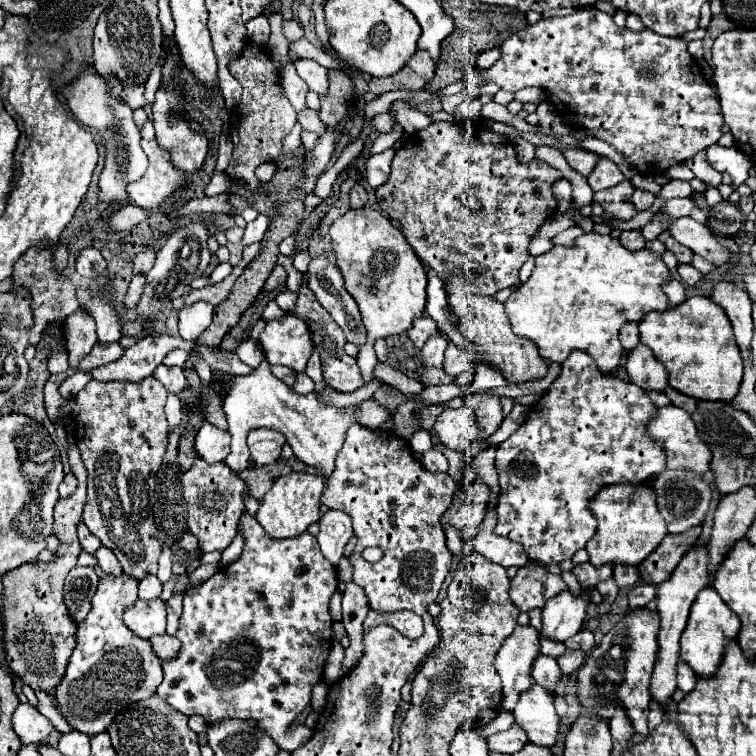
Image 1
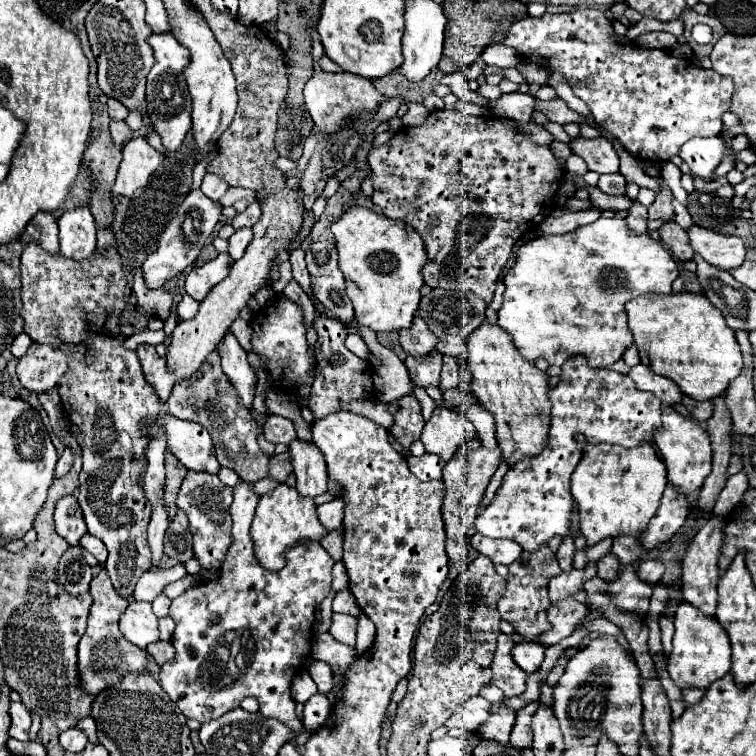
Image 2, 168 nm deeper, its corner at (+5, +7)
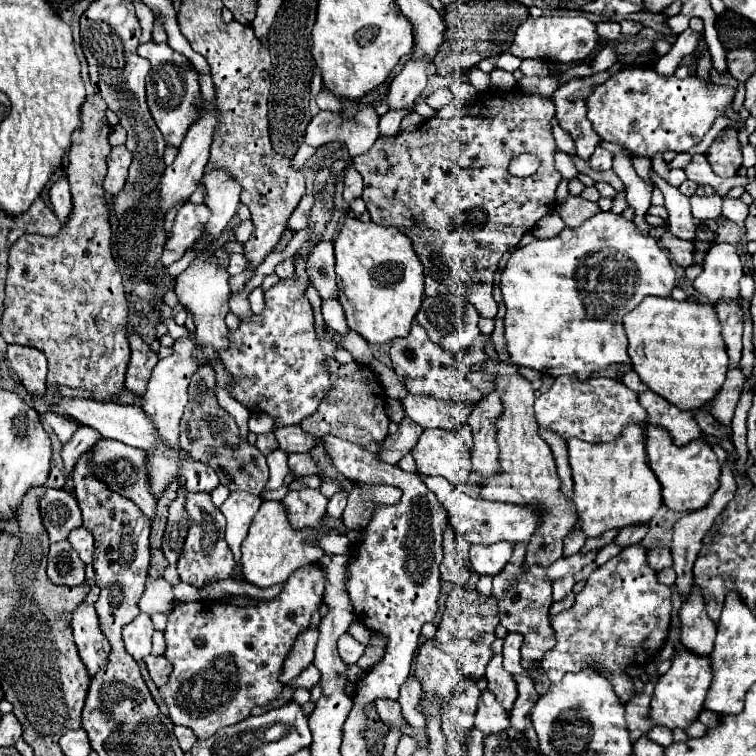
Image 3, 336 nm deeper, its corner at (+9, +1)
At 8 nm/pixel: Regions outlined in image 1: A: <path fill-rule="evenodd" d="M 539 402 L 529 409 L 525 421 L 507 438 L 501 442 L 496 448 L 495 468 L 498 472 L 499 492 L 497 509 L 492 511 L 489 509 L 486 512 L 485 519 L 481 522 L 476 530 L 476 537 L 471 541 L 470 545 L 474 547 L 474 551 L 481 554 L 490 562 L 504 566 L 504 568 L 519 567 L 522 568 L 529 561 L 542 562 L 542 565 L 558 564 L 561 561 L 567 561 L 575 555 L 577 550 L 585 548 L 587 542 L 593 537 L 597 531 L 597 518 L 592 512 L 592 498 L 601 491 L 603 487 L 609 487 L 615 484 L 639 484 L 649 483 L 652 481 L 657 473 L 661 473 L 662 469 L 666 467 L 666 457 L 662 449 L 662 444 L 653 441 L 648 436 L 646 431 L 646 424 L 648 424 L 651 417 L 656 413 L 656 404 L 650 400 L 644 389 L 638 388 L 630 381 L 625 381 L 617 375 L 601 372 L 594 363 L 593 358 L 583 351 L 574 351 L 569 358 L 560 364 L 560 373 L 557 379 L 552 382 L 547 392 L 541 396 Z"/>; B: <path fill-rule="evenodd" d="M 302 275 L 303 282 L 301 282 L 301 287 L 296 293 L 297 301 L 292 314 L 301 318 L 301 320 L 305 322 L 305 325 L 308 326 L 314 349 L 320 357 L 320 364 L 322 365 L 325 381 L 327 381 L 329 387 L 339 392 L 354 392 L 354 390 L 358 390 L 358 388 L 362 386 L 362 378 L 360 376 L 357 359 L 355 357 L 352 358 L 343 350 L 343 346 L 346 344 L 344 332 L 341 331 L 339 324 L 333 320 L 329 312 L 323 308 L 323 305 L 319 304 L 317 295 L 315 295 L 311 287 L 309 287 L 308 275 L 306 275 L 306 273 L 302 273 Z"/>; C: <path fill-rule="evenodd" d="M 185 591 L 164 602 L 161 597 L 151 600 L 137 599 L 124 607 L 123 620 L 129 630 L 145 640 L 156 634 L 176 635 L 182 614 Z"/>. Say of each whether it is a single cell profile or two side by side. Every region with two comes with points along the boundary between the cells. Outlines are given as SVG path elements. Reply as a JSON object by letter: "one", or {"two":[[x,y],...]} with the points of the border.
{"A":{"two":[[495,510],[496,522],[492,530],[503,537],[518,542],[530,560]]},"B":"one","C":{"two":[[166,602],[166,617],[166,632]]}}

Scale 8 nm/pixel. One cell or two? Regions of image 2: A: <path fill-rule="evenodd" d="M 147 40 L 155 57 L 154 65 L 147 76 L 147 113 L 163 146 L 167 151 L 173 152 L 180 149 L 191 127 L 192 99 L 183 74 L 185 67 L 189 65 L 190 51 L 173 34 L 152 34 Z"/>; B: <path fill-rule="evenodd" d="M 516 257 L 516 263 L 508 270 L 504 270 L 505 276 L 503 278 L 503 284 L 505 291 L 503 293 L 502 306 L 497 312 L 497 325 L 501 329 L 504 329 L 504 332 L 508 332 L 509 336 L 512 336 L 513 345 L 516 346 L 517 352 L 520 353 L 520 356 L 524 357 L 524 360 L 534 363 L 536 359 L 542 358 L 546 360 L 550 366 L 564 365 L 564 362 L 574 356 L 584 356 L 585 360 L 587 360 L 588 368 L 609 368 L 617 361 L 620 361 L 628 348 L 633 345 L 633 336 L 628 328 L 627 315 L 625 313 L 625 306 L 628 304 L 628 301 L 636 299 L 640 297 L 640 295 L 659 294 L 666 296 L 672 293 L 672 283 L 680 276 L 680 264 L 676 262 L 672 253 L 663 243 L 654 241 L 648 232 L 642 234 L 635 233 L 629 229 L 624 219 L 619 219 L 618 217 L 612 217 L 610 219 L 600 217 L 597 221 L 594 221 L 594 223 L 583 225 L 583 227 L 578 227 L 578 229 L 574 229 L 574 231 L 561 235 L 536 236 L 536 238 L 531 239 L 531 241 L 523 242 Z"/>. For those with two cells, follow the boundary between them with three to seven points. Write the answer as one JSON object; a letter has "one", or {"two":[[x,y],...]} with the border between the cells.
{"A":"one","B":"one"}

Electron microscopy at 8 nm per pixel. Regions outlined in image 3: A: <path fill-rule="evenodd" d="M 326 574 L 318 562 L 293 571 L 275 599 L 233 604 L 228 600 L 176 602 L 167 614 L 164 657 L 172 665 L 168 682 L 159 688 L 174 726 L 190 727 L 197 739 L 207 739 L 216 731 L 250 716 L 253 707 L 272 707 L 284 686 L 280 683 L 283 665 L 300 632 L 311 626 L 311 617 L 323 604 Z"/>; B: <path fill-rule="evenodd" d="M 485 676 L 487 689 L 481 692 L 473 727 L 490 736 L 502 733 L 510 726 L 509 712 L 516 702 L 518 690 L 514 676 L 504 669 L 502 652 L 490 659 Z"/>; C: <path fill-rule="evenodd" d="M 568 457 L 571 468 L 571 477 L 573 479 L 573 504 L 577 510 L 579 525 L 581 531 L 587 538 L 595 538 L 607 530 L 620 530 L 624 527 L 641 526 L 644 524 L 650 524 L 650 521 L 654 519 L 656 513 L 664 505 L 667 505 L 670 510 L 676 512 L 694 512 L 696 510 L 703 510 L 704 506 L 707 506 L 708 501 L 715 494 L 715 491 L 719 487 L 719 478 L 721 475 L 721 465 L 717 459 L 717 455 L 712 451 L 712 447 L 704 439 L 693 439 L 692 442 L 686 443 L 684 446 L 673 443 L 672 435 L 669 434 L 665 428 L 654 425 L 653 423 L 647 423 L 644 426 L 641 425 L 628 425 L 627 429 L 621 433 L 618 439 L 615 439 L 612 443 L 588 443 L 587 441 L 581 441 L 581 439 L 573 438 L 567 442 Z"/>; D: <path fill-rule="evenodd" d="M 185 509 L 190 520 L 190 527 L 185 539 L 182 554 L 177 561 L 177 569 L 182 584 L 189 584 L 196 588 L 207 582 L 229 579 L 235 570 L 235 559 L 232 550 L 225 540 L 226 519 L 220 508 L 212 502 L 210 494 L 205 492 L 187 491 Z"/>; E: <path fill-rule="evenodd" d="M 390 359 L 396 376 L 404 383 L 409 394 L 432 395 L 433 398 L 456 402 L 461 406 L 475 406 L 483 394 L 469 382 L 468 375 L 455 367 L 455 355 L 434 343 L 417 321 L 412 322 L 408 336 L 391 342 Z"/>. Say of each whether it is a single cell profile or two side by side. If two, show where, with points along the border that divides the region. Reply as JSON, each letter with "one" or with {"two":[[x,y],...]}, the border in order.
{"A":"one","B":{"two":[[486,689],[490,691],[499,704],[508,712]]},"C":{"two":[[644,426],[644,446],[647,463],[657,478],[660,486],[660,498],[663,503]]},"D":"one","E":"one"}

